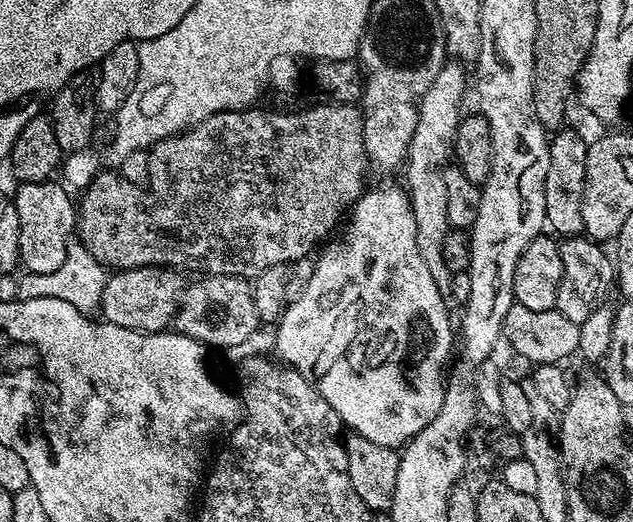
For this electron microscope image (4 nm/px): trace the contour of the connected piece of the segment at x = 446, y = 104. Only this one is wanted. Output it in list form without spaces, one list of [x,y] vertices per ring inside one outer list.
[[[448,61],[423,95],[419,103],[417,130],[409,142],[405,161],[405,191],[411,202],[413,222],[417,222],[417,250],[425,261],[429,274],[433,274],[433,282],[437,282],[437,290],[441,290],[444,298],[450,297],[453,286],[452,273],[449,266],[445,266],[445,258],[441,254],[445,234],[452,231],[448,217],[445,172],[453,160],[456,130],[463,117],[461,106],[465,96],[465,74],[462,68],[464,67],[458,61]]]

